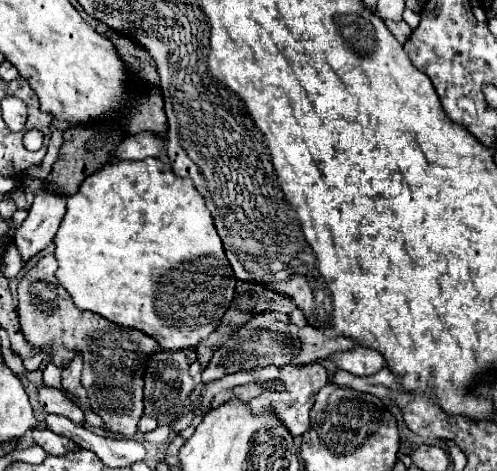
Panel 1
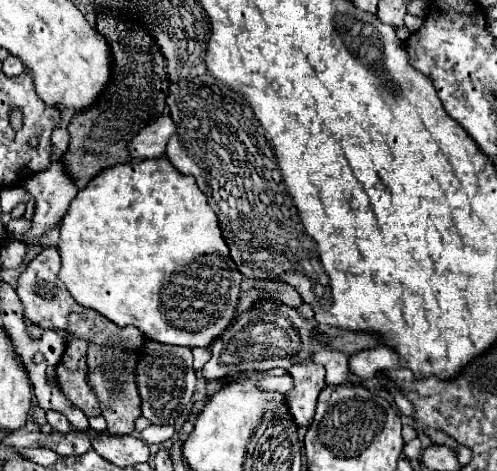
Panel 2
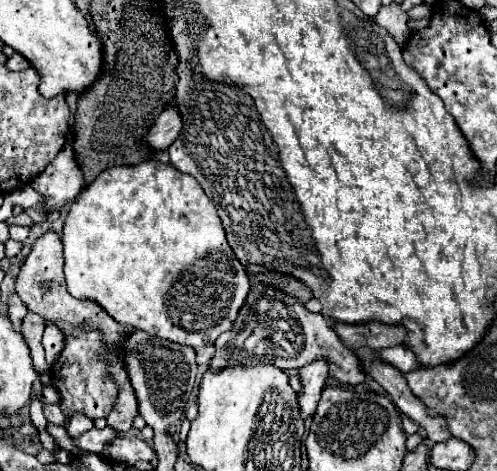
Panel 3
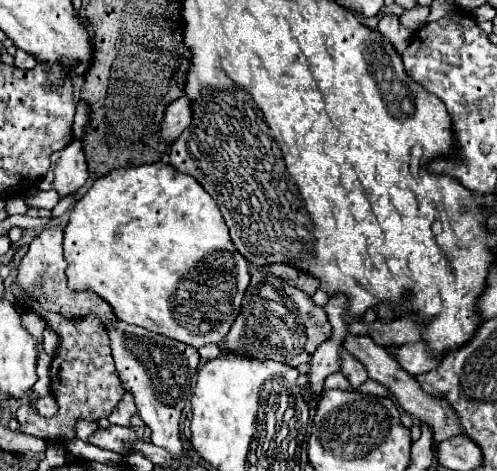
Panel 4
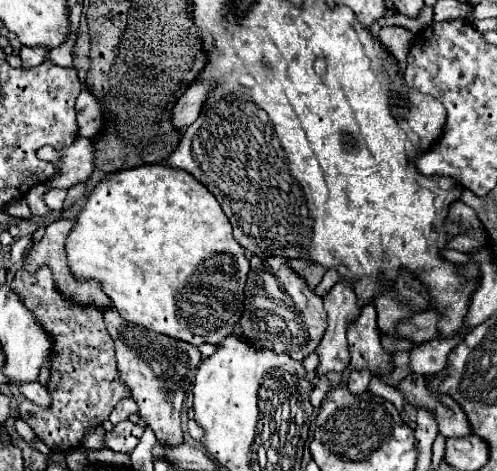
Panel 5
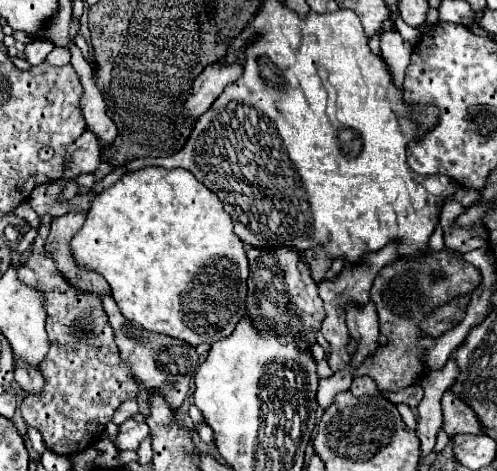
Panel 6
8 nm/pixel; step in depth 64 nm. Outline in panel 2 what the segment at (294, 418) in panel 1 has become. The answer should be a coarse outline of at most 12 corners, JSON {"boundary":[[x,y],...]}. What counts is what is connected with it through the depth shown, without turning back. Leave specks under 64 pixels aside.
{"boundary":[[324,366],[288,368],[294,388],[284,394],[298,428],[312,422],[326,386]]}

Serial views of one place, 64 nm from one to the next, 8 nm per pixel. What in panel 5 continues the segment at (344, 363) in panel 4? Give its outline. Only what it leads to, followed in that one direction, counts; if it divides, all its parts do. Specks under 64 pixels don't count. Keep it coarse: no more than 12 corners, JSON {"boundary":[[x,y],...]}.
{"boundary":[[352,370],[348,388],[360,394],[368,388],[372,374],[368,370]]}

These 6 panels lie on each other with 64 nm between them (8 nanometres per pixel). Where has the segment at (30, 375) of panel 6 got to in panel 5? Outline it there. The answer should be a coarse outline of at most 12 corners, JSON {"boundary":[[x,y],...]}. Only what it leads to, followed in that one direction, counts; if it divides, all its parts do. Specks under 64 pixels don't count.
{"boundary":[[38,382],[20,384],[22,392],[36,406],[50,408],[52,398]]}

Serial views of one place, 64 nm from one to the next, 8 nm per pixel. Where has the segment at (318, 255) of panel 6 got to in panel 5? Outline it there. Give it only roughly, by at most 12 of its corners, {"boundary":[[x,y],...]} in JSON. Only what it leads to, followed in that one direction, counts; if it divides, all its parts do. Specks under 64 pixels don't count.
{"boundary":[[289,260],[288,265],[312,290],[320,284],[322,266]]}

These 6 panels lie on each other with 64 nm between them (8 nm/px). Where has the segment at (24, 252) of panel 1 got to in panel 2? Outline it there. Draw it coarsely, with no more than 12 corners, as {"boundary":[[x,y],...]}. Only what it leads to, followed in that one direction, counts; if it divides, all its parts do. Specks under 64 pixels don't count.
{"boundary":[[60,160],[20,184],[34,196],[30,230],[20,238],[38,246],[66,214],[78,188]]}

